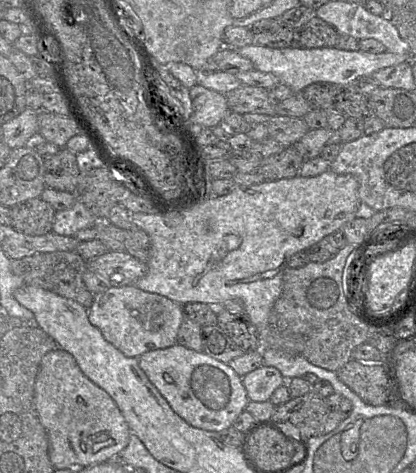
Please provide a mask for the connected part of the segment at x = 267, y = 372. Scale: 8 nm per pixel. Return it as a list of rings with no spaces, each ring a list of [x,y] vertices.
[[[261,366],[242,377],[248,402],[270,401],[274,391],[286,382],[278,369],[269,366]]]

